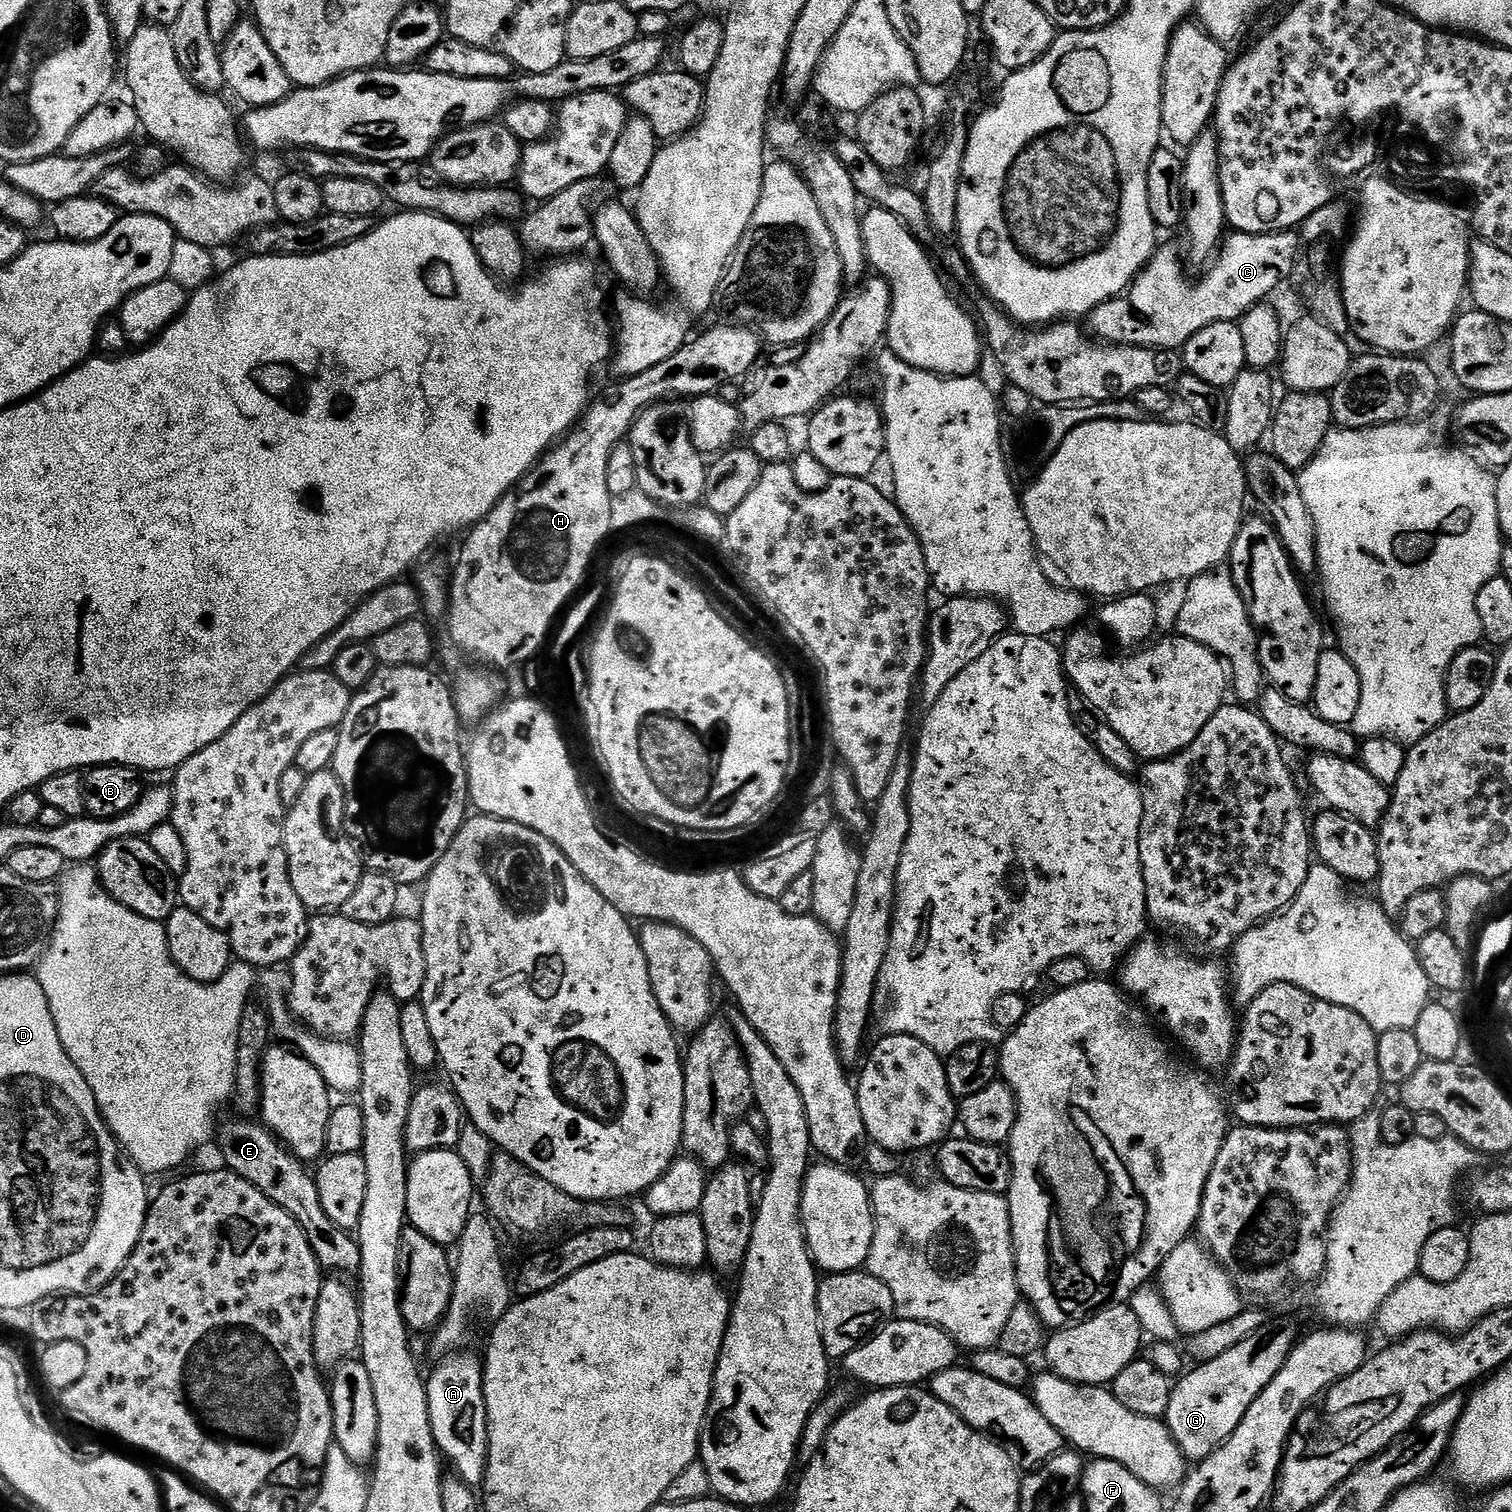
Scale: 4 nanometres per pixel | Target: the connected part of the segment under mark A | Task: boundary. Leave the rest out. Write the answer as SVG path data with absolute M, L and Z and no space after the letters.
M453 1350L439 1357L440 1361L426 1376L426 1398L430 1414L430 1430L434 1434L436 1447L440 1449L443 1463L449 1464L451 1471L463 1484L476 1490L484 1483L484 1474L488 1465L488 1415L484 1397L484 1366L479 1355L465 1350Z

